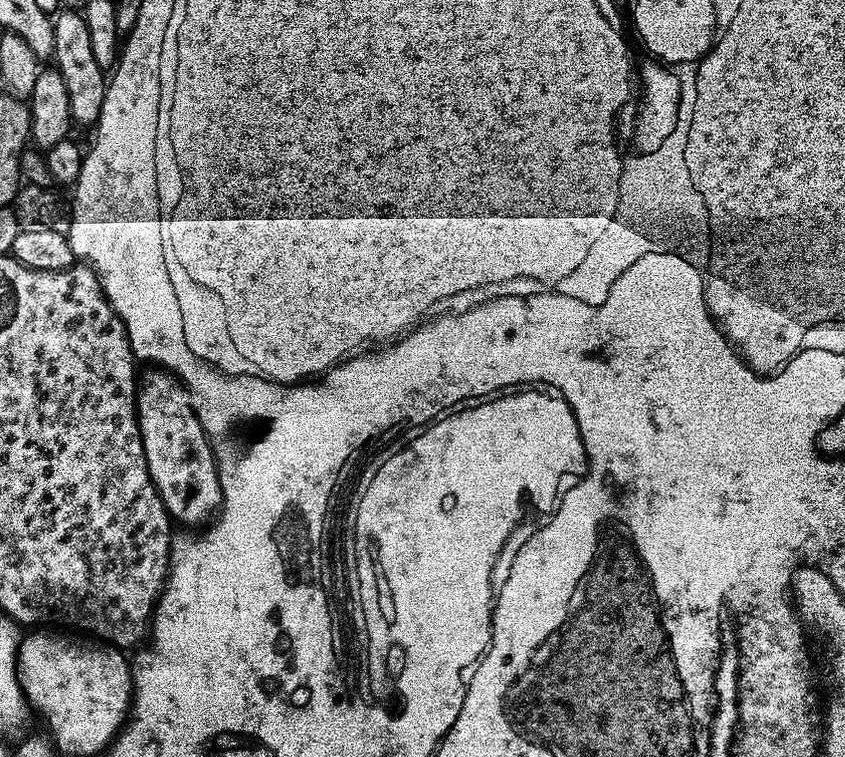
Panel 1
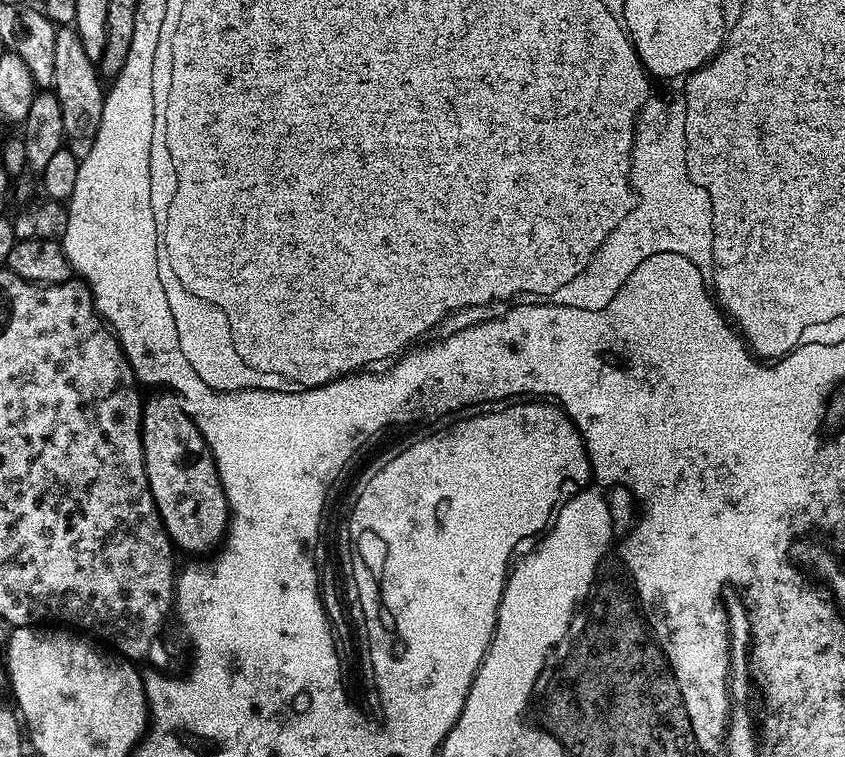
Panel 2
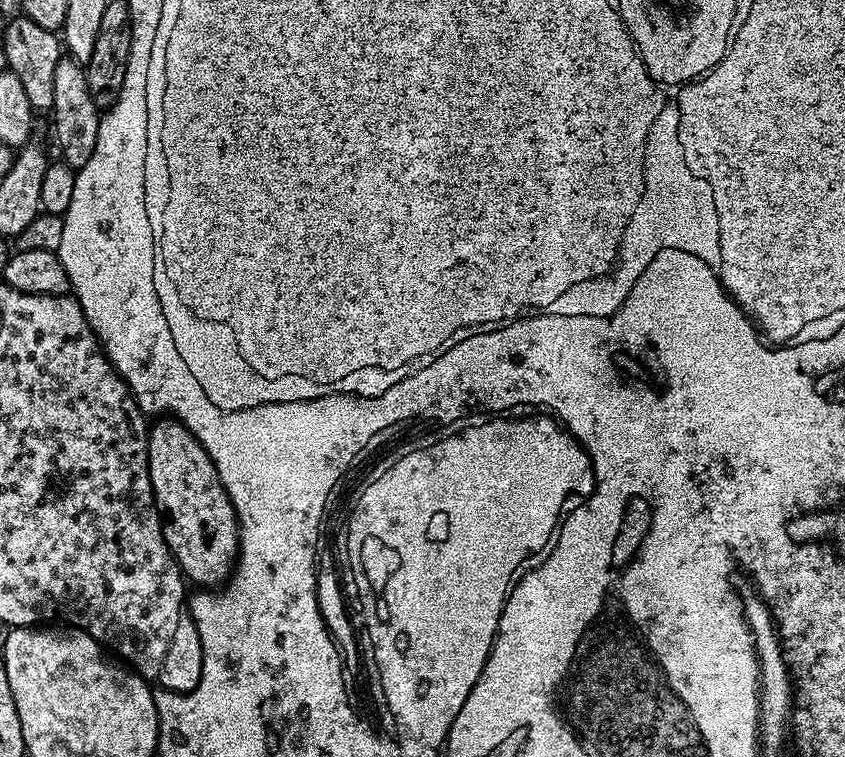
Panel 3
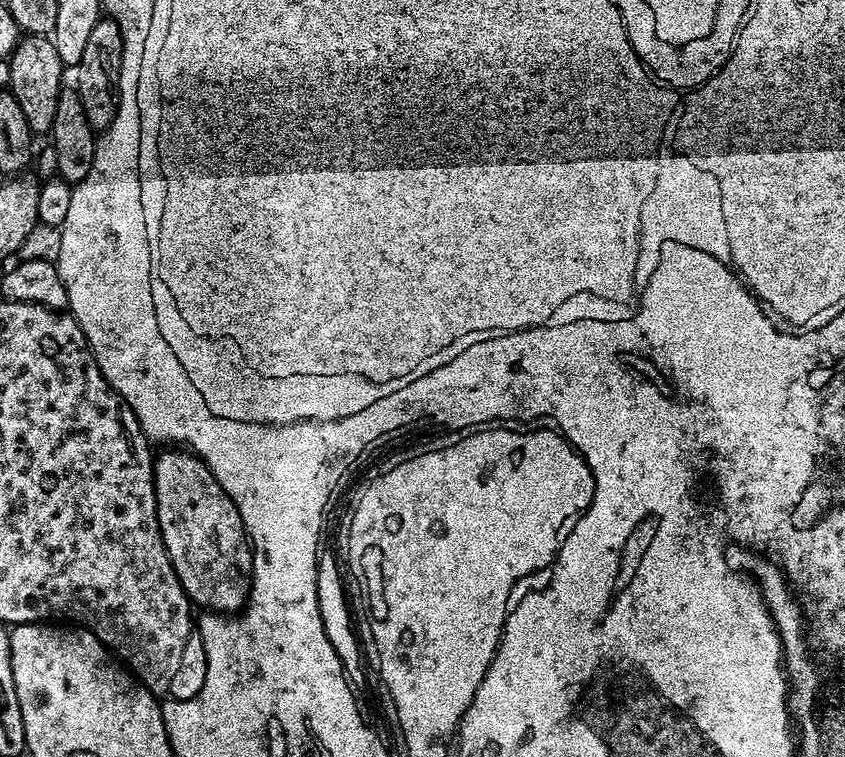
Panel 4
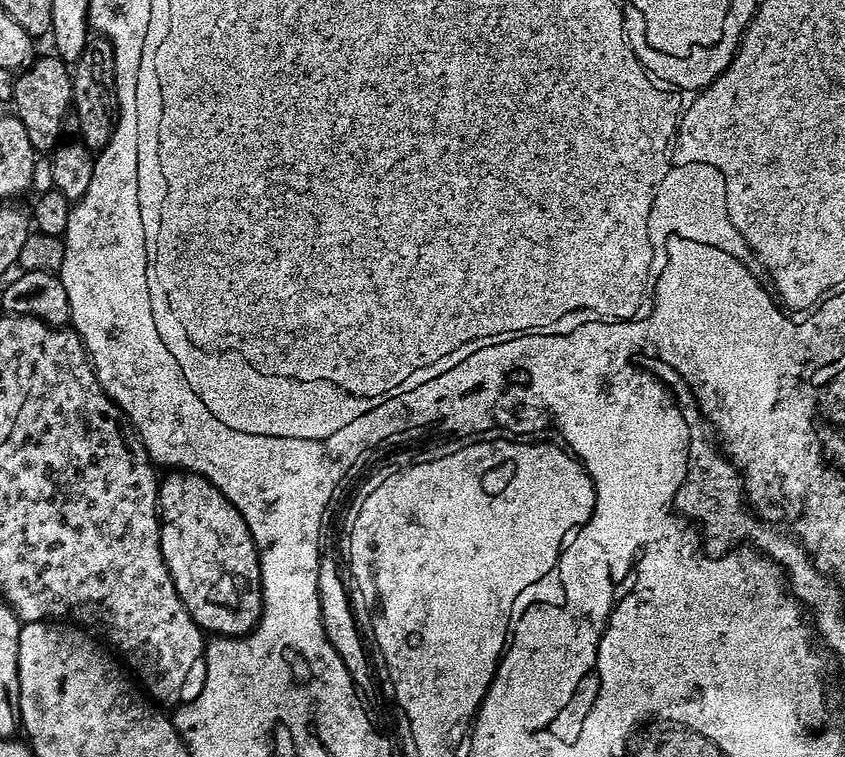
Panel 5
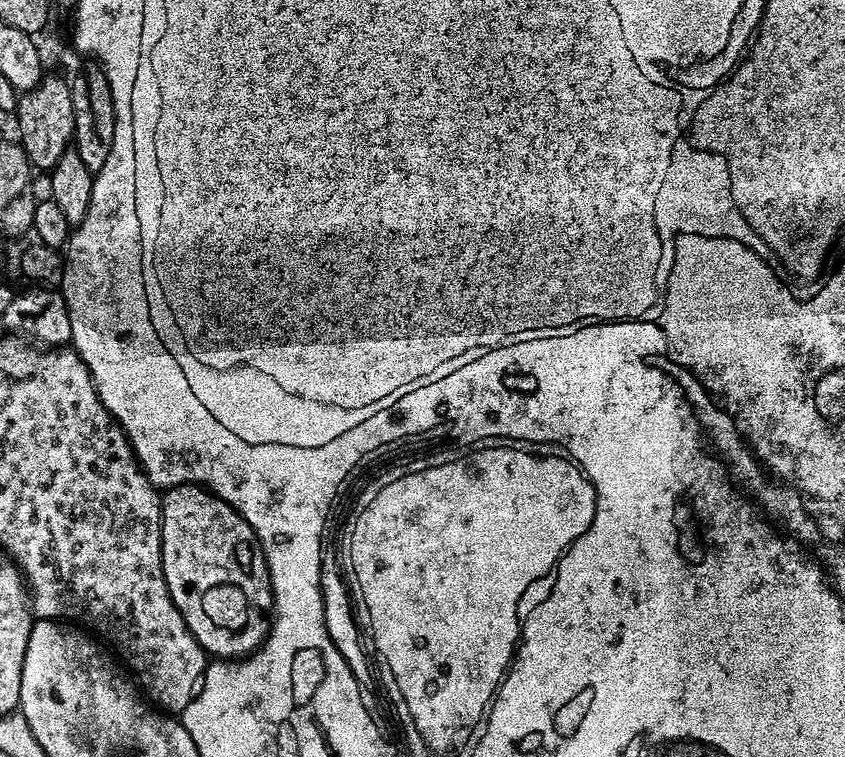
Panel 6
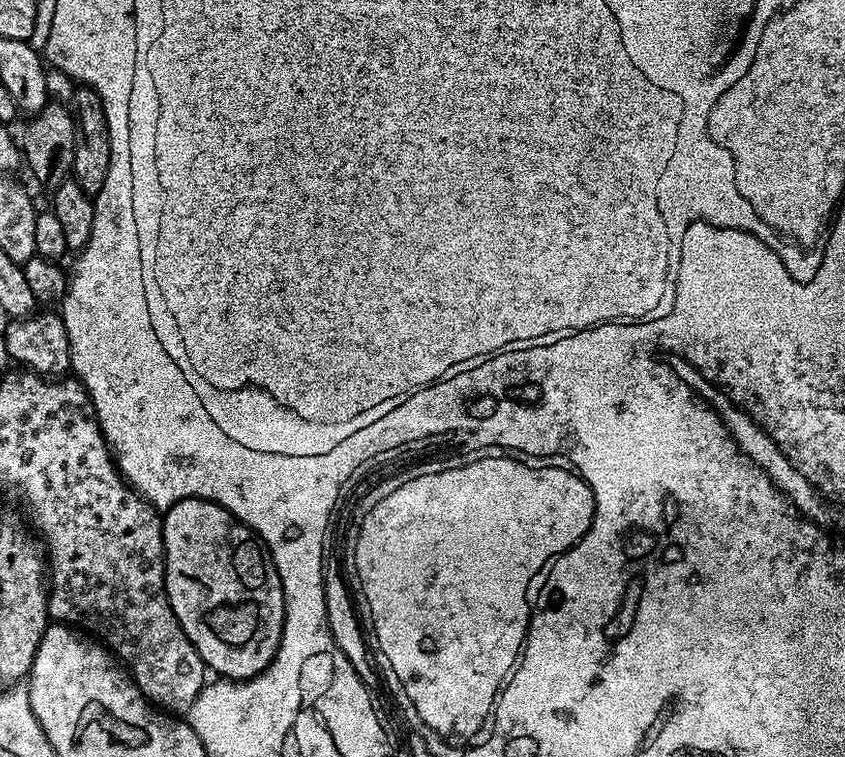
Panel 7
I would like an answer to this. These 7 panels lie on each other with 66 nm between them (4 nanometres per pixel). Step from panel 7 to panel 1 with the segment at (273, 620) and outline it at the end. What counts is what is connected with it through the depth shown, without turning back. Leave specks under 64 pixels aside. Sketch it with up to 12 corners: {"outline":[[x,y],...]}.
{"outline":[[138,380],[146,466],[177,525],[207,525],[224,495],[191,394]]}

